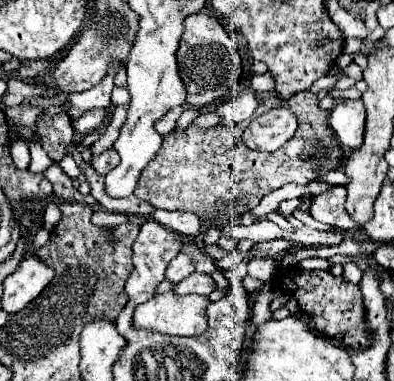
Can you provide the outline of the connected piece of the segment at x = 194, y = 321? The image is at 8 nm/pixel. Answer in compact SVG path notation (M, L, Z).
M156 294L152 300L136 306L134 326L168 336L200 336L206 330L208 302L208 296L196 294Z

